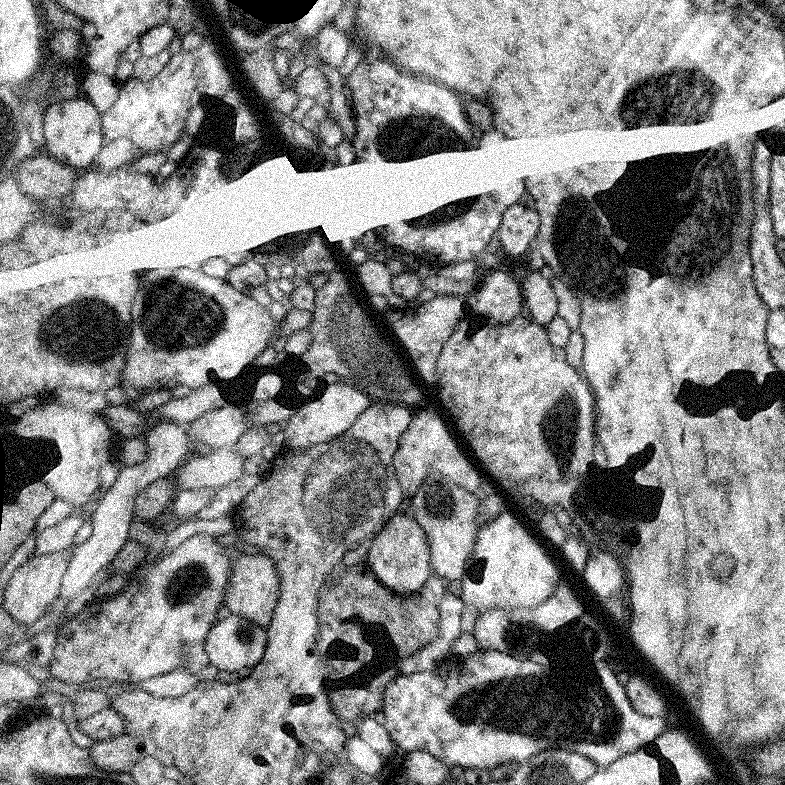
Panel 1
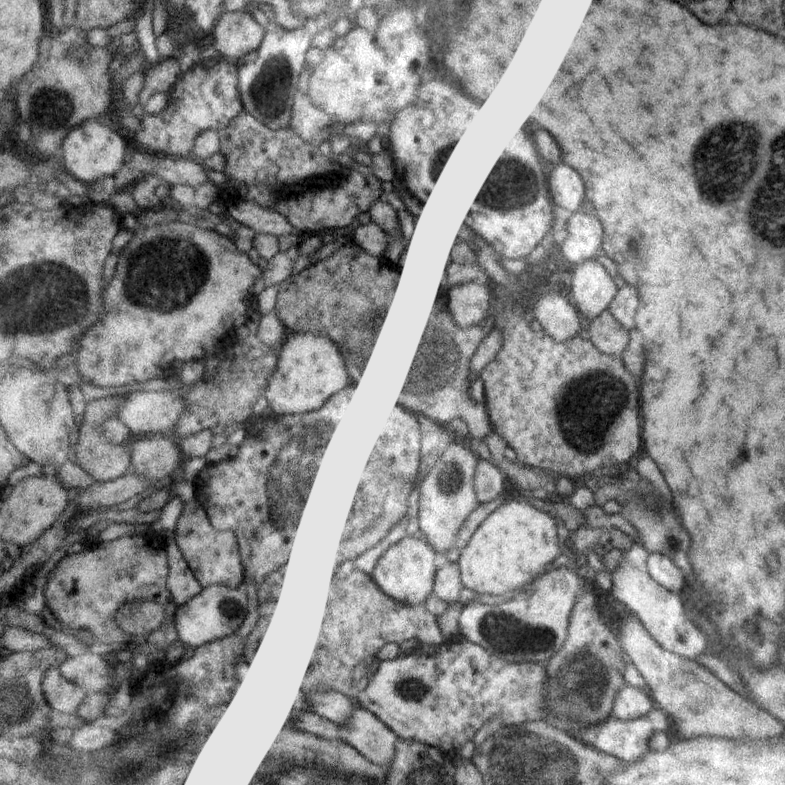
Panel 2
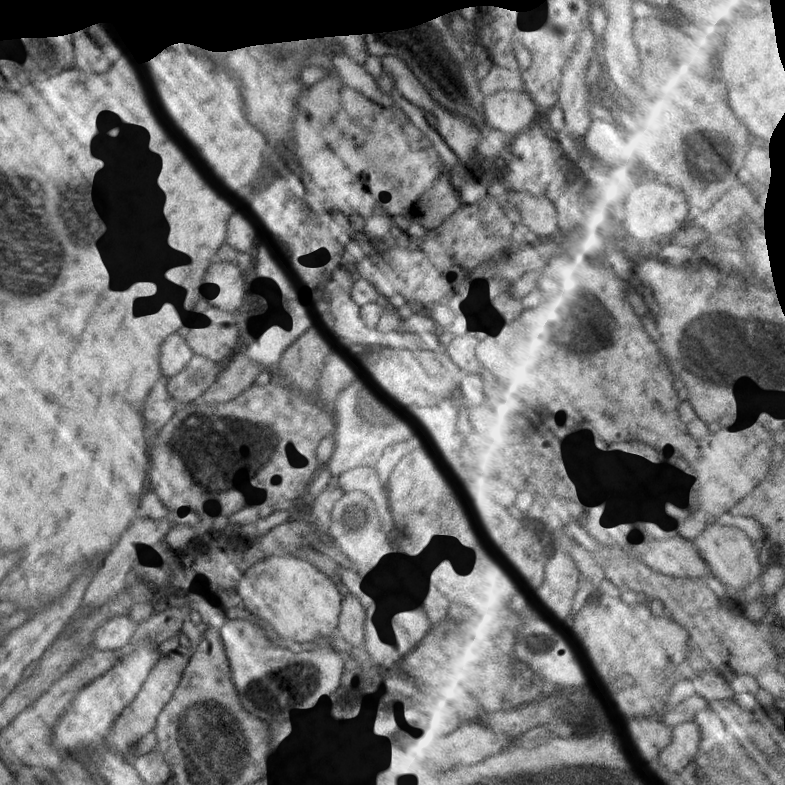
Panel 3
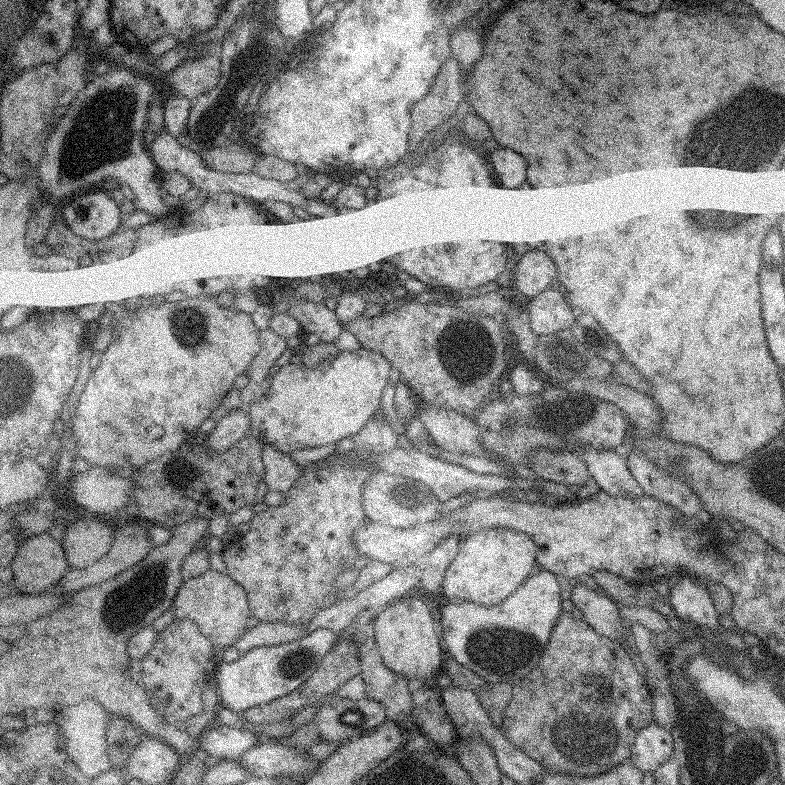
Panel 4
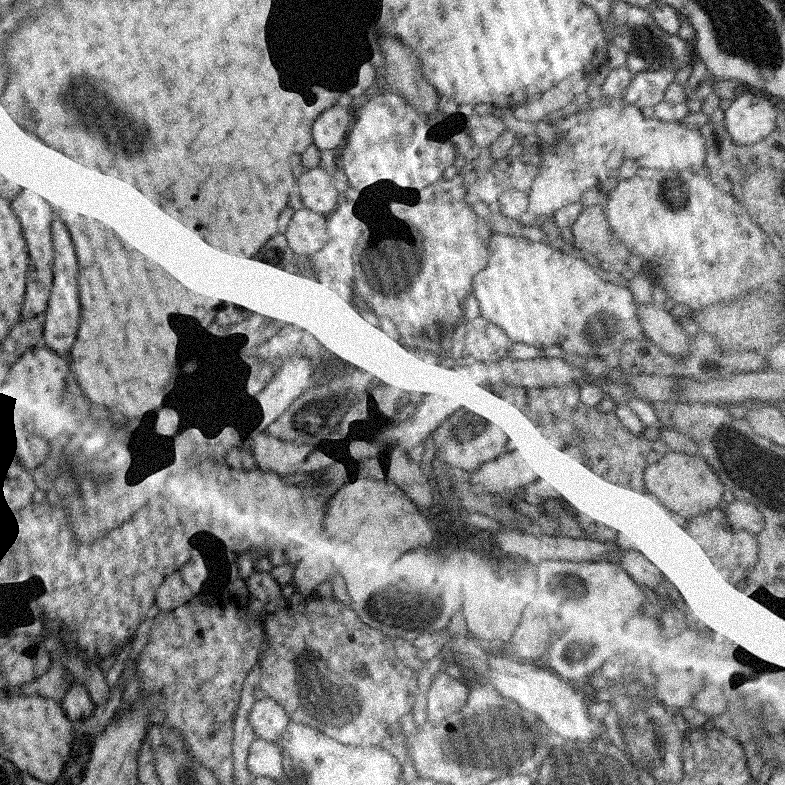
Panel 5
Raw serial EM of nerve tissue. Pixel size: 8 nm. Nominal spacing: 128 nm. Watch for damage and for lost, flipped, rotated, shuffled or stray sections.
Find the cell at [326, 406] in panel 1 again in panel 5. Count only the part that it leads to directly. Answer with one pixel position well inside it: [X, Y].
[538, 298]

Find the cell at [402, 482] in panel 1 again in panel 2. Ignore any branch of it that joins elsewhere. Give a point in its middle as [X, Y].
[434, 438]

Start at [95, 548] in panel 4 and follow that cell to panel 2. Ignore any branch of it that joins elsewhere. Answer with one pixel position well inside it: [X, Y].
[103, 461]

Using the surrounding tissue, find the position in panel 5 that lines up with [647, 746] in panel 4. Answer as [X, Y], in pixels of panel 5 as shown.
[270, 709]

